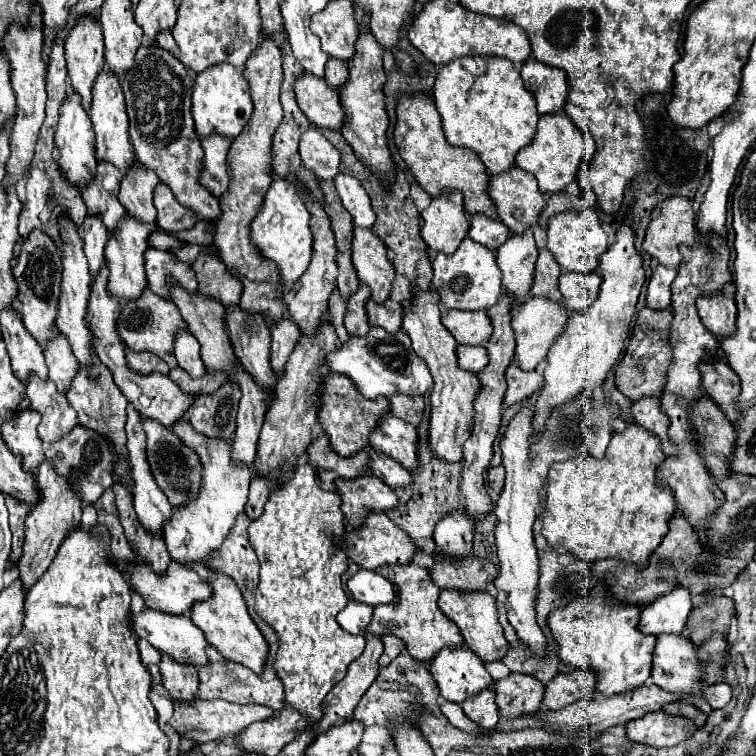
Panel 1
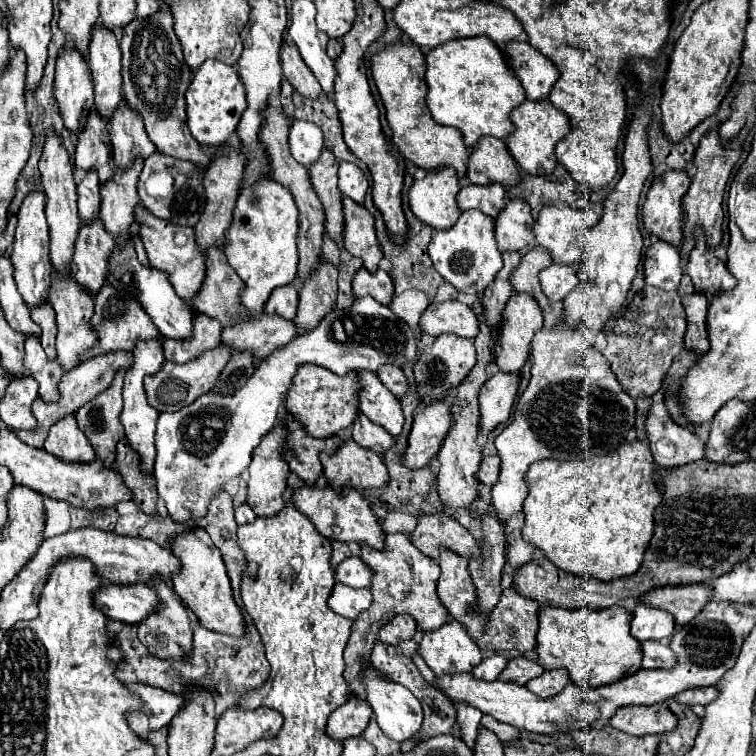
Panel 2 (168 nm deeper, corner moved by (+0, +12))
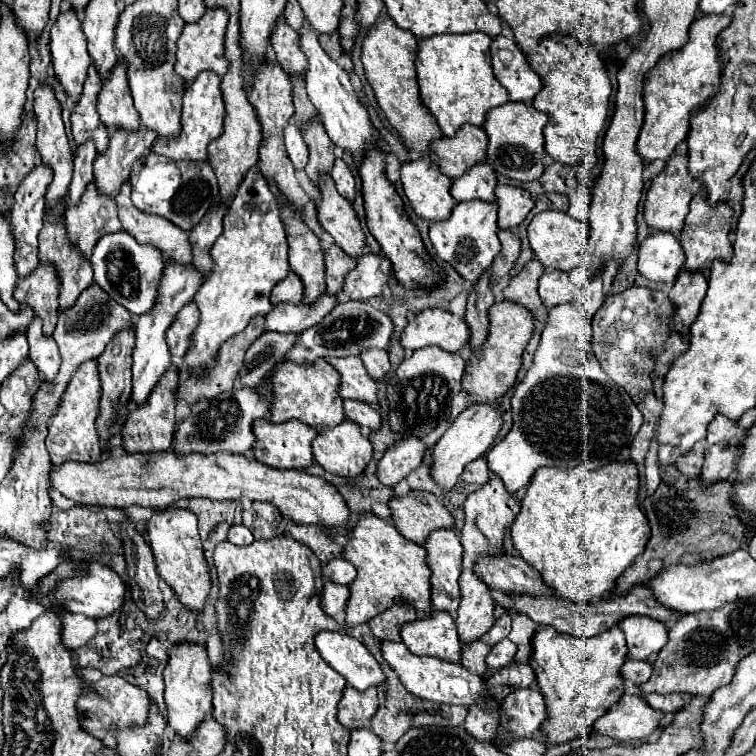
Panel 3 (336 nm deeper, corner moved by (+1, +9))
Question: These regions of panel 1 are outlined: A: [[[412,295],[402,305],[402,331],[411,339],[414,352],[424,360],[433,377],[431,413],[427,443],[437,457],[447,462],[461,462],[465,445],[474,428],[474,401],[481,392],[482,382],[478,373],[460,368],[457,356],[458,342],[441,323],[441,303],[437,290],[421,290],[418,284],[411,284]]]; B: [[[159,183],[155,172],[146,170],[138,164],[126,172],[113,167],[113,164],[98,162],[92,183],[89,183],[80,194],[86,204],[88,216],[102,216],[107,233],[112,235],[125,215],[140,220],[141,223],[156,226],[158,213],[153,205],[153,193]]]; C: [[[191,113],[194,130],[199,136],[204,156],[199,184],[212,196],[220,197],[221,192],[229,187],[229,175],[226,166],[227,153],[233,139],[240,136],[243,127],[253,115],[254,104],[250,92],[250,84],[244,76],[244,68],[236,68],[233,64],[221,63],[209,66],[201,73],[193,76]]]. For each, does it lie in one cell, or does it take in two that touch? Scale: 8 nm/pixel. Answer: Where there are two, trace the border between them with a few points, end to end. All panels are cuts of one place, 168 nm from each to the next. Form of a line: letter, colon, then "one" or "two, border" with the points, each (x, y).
A: one
B: two, border (127, 172), (120, 180), (117, 194), (117, 198), (126, 214)
C: two, border (200, 139), (211, 134), (222, 134), (232, 139)

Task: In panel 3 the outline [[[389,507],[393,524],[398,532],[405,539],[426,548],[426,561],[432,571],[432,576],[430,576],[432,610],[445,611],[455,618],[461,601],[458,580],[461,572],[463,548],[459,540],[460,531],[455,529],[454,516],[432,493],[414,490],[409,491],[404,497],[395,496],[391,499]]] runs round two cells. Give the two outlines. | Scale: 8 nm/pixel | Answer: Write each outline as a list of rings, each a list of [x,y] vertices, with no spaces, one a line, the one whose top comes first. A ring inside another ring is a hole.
[[[411,490],[404,497],[395,496],[395,498],[391,499],[389,507],[392,513],[393,524],[398,529],[398,532],[405,539],[409,539],[418,545],[424,546],[431,531],[455,528],[454,516],[448,512],[441,500],[432,495],[432,493]]]
[[[437,529],[426,539],[426,561],[432,576],[431,601],[433,611],[445,611],[453,618],[458,612],[461,591],[458,580],[461,572],[463,548],[459,540],[460,531]]]

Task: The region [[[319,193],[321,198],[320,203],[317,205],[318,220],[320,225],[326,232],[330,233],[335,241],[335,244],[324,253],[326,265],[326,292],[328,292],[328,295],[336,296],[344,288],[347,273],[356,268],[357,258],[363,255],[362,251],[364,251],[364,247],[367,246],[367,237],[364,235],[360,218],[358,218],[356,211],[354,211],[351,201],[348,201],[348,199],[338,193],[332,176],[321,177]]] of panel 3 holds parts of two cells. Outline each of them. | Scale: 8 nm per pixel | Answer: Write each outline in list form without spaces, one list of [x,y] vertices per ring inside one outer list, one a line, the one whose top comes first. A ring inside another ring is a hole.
[[[332,176],[321,177],[319,193],[321,198],[317,208],[320,225],[344,253],[353,259],[359,258],[367,246],[367,237],[351,201],[338,193]]]
[[[335,244],[324,253],[324,259],[326,265],[326,292],[328,292],[328,295],[336,296],[344,288],[347,273],[356,268],[357,259],[353,259],[347,253],[344,253]]]

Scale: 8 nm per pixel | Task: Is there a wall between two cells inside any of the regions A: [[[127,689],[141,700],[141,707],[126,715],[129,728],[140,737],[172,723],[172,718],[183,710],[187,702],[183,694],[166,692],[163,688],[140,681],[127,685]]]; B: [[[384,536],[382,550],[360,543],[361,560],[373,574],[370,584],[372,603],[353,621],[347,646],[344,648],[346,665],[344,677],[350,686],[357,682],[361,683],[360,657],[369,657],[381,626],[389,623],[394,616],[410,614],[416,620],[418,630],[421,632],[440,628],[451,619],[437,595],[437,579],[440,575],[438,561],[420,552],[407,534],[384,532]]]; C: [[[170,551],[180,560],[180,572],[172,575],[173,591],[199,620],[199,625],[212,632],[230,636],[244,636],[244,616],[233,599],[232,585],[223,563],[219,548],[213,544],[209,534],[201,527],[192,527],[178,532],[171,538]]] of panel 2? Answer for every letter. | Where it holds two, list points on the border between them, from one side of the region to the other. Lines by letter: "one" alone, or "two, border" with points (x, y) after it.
A: one
B: one
C: one

